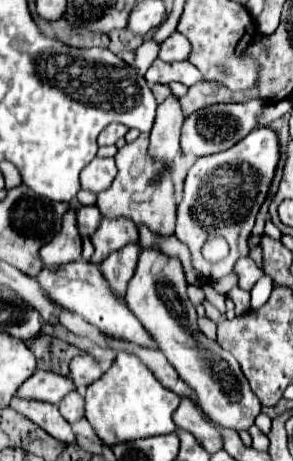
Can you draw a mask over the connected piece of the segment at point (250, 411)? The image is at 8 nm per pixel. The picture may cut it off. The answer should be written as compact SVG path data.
M145 248L139 254L133 278L129 280L125 304L159 342L161 352L179 376L197 392L201 410L225 428L233 428L237 432L247 430L261 412L261 402L251 392L249 382L241 374L241 368L231 352L221 350L217 342L205 338L197 330L197 314L185 294L185 288L187 282L181 260L177 256L167 256L161 250Z

